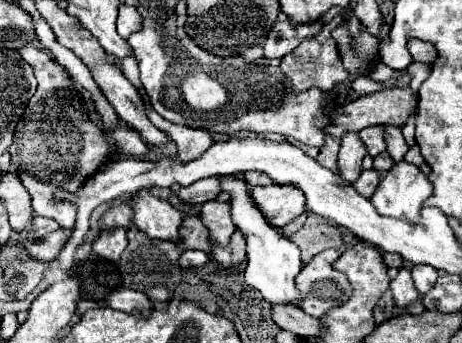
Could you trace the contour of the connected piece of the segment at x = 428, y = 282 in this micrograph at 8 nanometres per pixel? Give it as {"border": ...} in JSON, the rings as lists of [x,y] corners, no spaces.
{"border":[[[419,265],[419,267],[411,267],[411,277],[413,277],[413,283],[417,287],[417,291],[421,295],[425,295],[437,281],[437,271],[435,267],[425,267],[425,265]]]}

